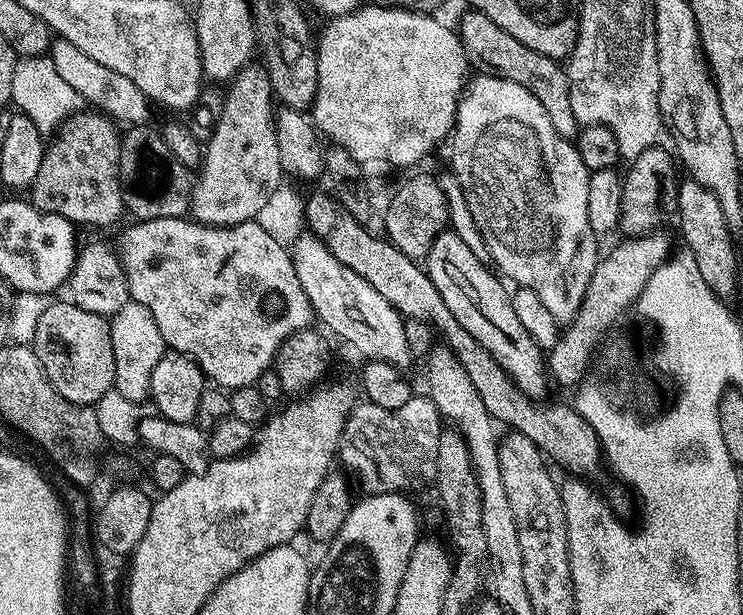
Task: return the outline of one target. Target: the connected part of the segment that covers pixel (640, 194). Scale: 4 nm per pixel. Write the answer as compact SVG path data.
M653 146L642 150L642 154L631 157L628 173L623 173L624 189L622 190L622 210L620 211L620 230L625 237L643 236L651 233L653 229L660 226L664 220L664 215L670 213L676 206L676 190L678 187L678 179L676 180L676 168L678 172L678 164L674 159L673 153L668 152L661 146Z

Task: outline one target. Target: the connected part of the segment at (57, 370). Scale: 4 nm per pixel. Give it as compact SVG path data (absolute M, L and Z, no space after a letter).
M71 302L49 303L39 318L30 347L36 353L40 365L44 367L48 381L56 387L58 394L62 394L62 398L66 398L71 404L96 406L108 391L113 391L116 379L111 329L109 317L82 310Z

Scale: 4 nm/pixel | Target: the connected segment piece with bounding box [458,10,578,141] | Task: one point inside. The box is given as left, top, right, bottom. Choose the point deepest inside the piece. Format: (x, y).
(490, 51)

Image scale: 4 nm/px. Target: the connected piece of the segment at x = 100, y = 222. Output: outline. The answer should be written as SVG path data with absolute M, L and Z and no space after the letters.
M79 110L56 128L54 135L47 141L44 157L30 187L30 202L43 212L58 214L73 226L93 224L104 228L119 218L125 211L124 197L120 195L120 141L121 133L116 133L117 125L107 115L96 110Z

